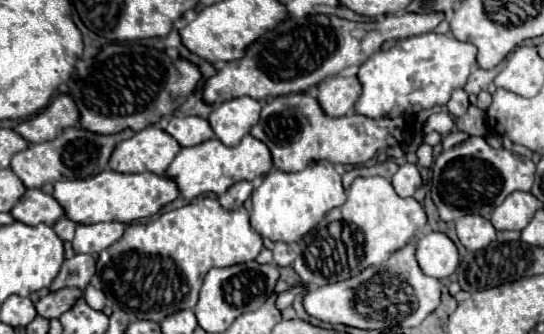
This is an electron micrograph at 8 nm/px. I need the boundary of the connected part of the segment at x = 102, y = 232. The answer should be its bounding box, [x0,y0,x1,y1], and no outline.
[73,222,125,254]

